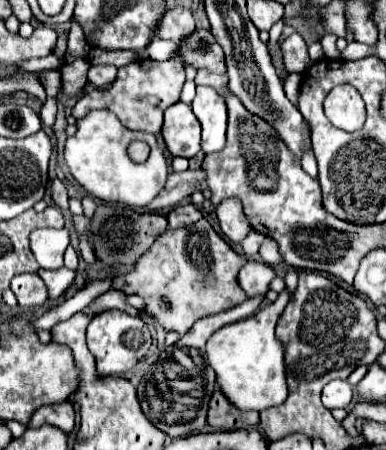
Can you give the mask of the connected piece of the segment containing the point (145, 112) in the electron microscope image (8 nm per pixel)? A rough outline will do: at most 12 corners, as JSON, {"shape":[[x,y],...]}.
{"shape":[[138,60],[82,94],[76,120],[110,110],[128,130],[158,134],[178,102],[184,66]]}

